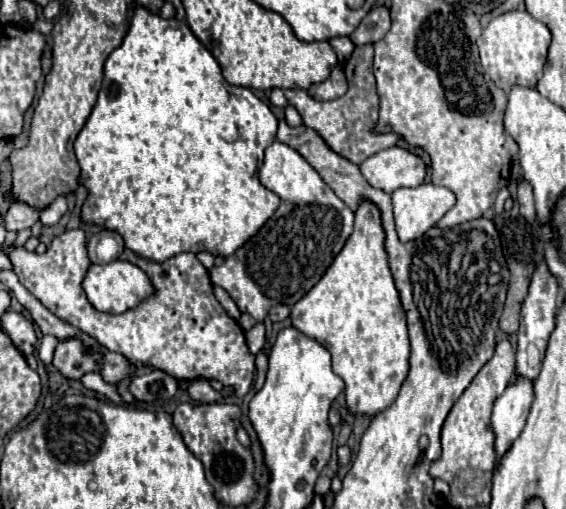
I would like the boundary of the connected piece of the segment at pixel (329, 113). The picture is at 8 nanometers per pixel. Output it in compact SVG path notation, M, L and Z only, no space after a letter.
M370 44L358 46L352 54L352 58L344 64L344 72L348 78L348 92L342 98L330 100L330 102L318 102L314 98L308 96L306 90L300 88L274 88L270 102L274 106L294 106L298 110L298 114L302 116L304 126L316 130L318 136L322 136L322 140L342 158L350 160L352 164L362 164L366 158L374 156L380 150L386 150L390 146L394 146L400 136L396 134L372 134L370 128L372 124L376 124L376 116L378 116L378 96L376 96L376 82L374 82L374 72L372 70L372 56L374 56L374 48Z

